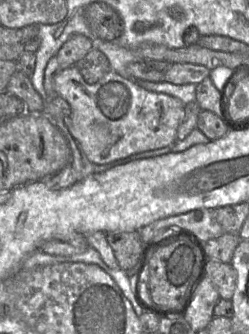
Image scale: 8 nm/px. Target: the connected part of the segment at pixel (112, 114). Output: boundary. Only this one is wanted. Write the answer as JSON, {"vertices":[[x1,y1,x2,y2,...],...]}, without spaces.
{"vertices":[[76,65,68,67,56,76,55,91,70,105,70,132,95,165,165,146,173,148,184,118,185,104,180,99,148,91,136,80,124,78,113,70,95,84,88,84]]}

